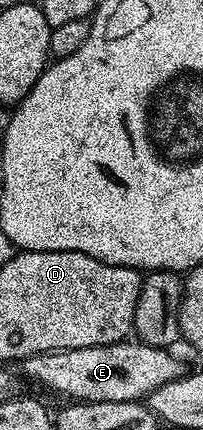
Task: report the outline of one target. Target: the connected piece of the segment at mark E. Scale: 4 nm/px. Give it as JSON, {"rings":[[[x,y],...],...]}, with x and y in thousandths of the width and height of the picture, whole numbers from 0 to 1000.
{"rings":[[[670,788],[571,793],[562,802],[315,812],[266,821],[153,826],[99,842],[103,867],[163,895],[207,895],[261,914],[305,914],[365,935],[709,935],[803,891],[901,874],[892,840],[833,812],[768,812]]]}

